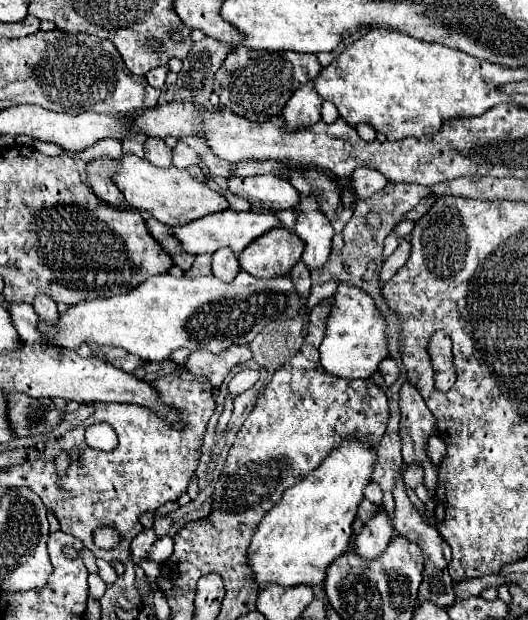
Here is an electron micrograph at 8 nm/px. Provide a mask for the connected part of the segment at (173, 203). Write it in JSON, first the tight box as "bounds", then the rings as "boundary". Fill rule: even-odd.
{"bounds":[111,153,229,225],"boundary":[[[125,153],[117,161],[117,171],[111,175],[111,183],[123,193],[131,209],[141,211],[141,213],[145,211],[165,225],[189,223],[193,219],[199,219],[199,217],[205,217],[205,215],[211,215],[229,207],[223,195],[209,189],[205,183],[199,183],[197,179],[193,179],[187,169],[177,169],[177,167],[161,169],[133,153]]]}

